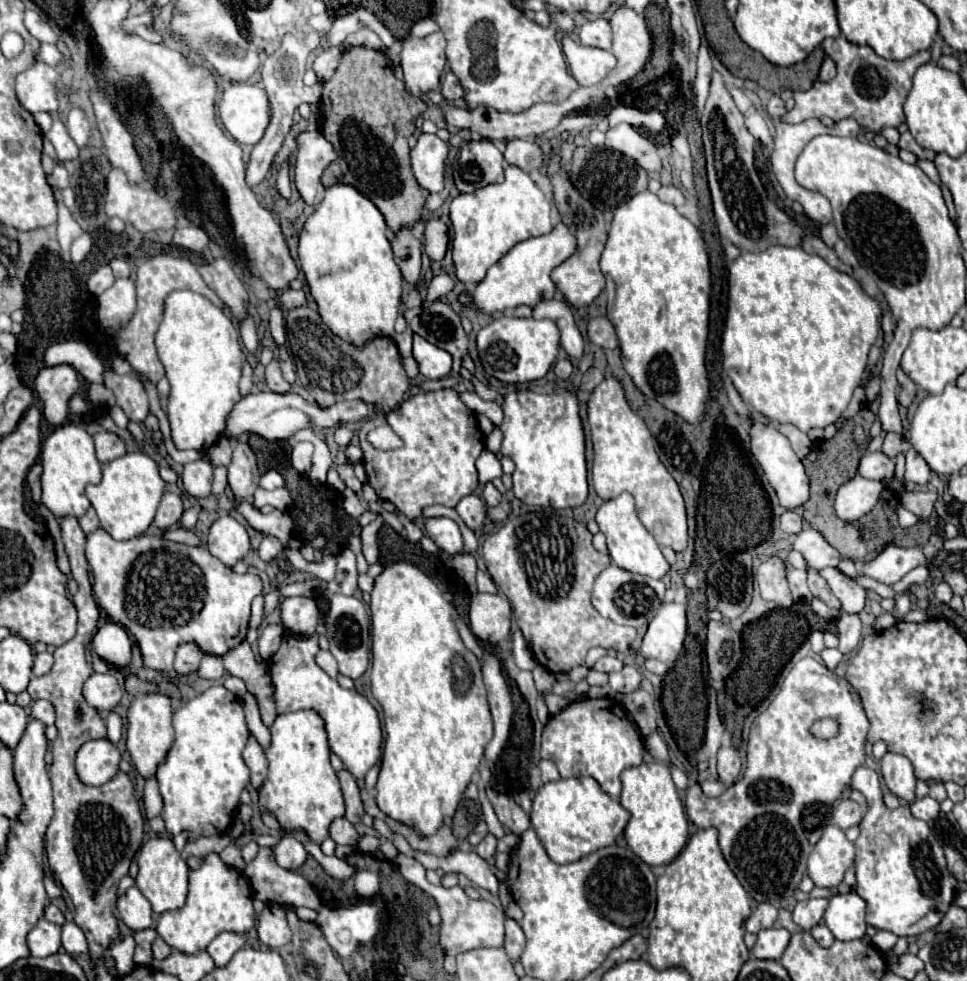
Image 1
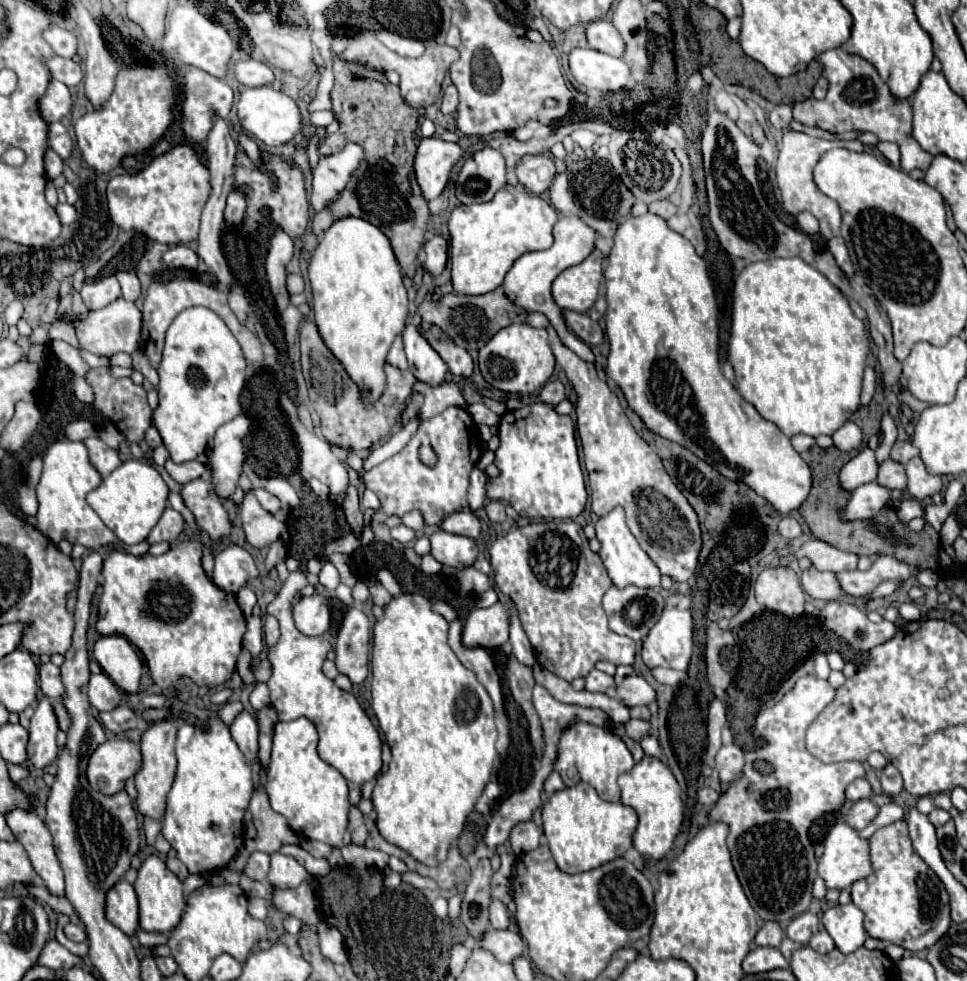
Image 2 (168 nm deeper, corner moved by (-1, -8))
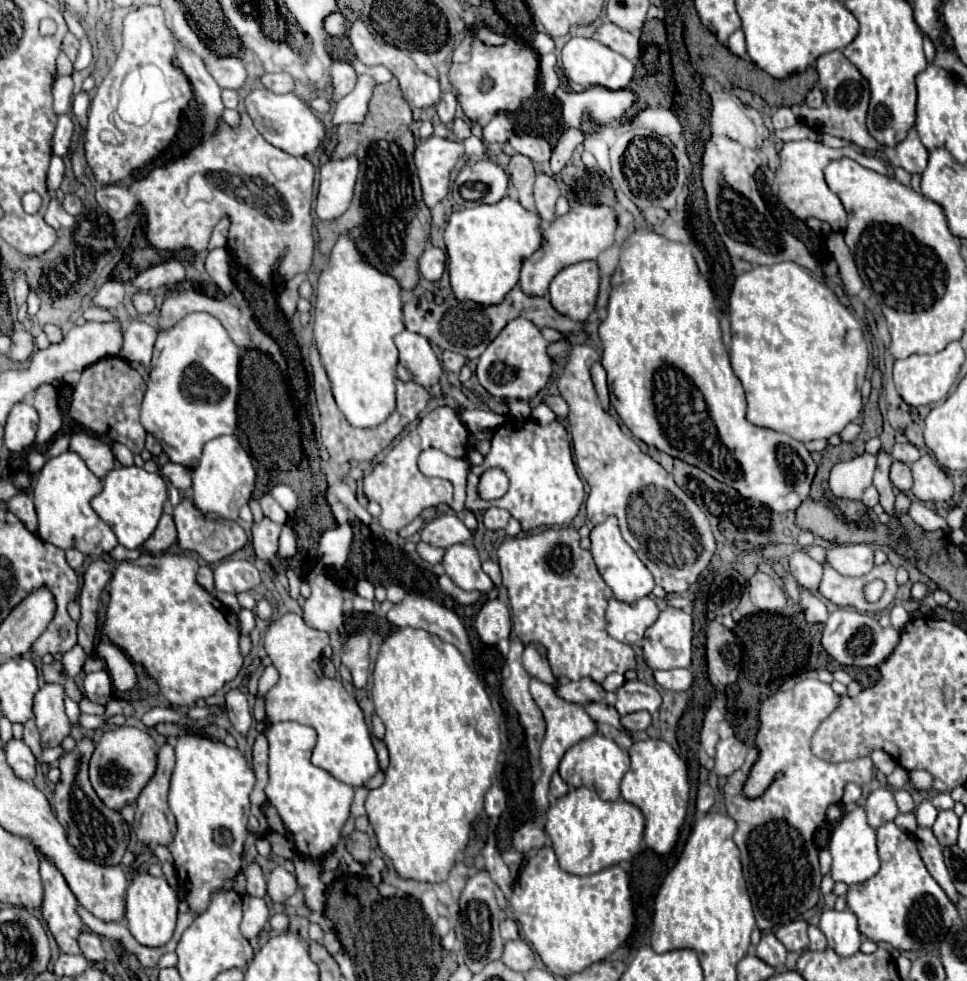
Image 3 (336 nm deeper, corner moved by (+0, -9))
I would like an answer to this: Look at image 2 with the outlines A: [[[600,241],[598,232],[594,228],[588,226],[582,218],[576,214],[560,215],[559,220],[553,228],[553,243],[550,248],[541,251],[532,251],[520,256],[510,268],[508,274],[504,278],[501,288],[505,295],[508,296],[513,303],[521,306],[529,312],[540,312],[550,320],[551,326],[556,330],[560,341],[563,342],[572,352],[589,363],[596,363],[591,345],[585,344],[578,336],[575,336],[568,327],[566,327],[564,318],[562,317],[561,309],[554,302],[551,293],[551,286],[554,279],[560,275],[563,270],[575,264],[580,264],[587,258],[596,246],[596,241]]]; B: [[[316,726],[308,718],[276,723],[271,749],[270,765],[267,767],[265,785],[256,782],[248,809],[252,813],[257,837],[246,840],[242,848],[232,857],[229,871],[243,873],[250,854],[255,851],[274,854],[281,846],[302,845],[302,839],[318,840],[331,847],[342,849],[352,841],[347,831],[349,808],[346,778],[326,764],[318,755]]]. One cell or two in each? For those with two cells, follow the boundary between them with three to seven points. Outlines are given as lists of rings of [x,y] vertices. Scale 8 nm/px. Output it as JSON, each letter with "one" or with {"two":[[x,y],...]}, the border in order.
{"A":"one","B":{"two":[[265,785],[269,804],[284,817],[289,826],[302,838]]}}

